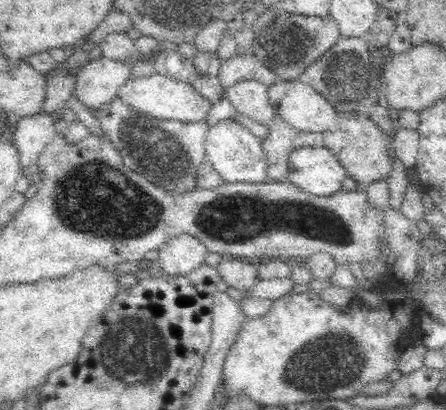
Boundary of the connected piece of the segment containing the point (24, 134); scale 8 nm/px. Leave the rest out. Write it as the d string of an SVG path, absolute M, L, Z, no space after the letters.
M42 111L32 116L20 117L13 140L20 151L20 166L26 168L36 165L39 154L42 153L55 136L56 124L48 111Z

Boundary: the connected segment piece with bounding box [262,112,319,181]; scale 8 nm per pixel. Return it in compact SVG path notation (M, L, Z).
M278 112L270 121L268 128L269 135L262 140L270 159L268 170L270 180L268 181L284 181L289 176L289 160L292 153L298 148L318 143L319 136L298 130Z

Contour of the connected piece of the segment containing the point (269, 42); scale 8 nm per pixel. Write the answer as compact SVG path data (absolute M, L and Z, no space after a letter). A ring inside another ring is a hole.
M258 8L258 18L252 30L255 34L252 50L283 80L295 80L303 68L312 64L343 37L340 24L330 15L304 16L276 8Z

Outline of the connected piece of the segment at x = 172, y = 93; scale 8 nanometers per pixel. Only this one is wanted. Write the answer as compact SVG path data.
M154 71L150 76L138 76L130 79L119 91L127 102L135 108L140 108L144 112L162 118L177 118L182 122L198 122L208 120L210 110L215 102L210 98L205 98L190 83L189 79L168 78L163 74Z

